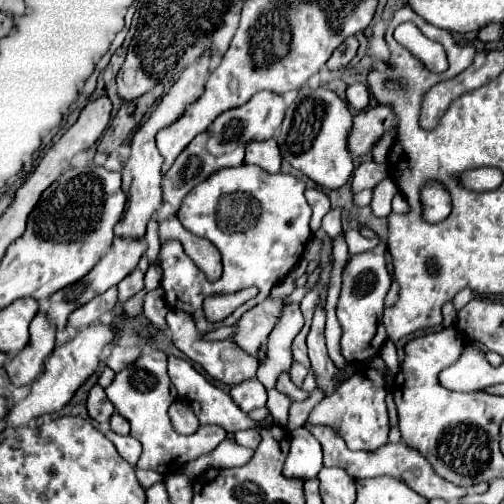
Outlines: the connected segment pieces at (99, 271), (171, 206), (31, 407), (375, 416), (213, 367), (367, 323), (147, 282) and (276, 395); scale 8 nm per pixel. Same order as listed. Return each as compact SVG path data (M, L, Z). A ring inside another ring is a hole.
M115 236L115 240L113 240L111 248L107 250L107 254L95 264L95 268L93 268L85 278L77 280L75 284L69 284L69 286L61 288L59 292L55 292L53 296L49 296L47 318L55 322L57 330L63 330L65 324L67 324L67 316L69 316L75 308L83 306L83 304L89 302L91 298L95 298L95 296L99 296L99 294L107 292L111 286L117 286L121 280L125 280L125 278L137 268L137 264L139 264L139 260L143 258L145 250L147 250L147 244L145 244L143 238L119 238L119 236Z
M257 92L247 104L227 110L221 116L217 116L209 128L205 132L201 132L175 160L175 164L171 166L171 170L167 172L167 176L163 178L163 206L157 212L161 216L161 220L169 218L171 214L175 214L183 202L183 198L191 192L191 188L195 188L201 180L209 178L213 172L221 170L221 168L233 168L233 166L241 166L243 158L245 158L245 148L247 144L255 142L255 140L269 140L273 138L275 130L281 126L283 116L285 116L285 100L281 94L275 92Z
M93 324L89 328L83 328L71 342L67 342L61 348L55 348L55 352L45 362L45 372L41 378L37 378L31 386L31 394L25 400L19 400L11 406L7 416L7 428L25 426L37 416L51 414L55 410L61 410L75 394L75 390L97 370L99 366L99 352L105 344L113 340L113 328L109 324Z
M361 368L357 370L349 380L341 384L341 388L329 396L323 398L309 414L309 424L325 424L331 426L347 444L349 450L365 450L375 452L377 448L385 446L387 434L389 434L389 418L387 418L387 406L385 406L386 383L383 372L377 368Z
M169 310L167 312L167 324L169 324L169 330L173 334L173 342L175 346L193 362L201 364L203 370L217 382L223 382L223 384L229 384L229 386L235 386L235 384L241 384L249 378L255 378L255 372L257 372L257 358L241 352L241 348L237 348L233 342L229 340L223 340L223 342L205 342L201 340L201 334L197 332L197 328L193 328L193 320L187 312L181 312L181 310Z
M379 242L373 250L351 256L351 260L343 270L343 286L337 304L337 314L343 330L341 354L345 356L347 362L365 362L377 356L381 350L381 346L371 346L371 342L377 336L379 324L383 324L385 296L389 292L389 270L387 270L385 252L387 252L387 244Z
M149 266L144 277L144 288L147 292L161 285L162 275L155 266Z
M277 388L267 390L267 394L269 394L267 408L269 408L269 412L271 412L275 424L285 426L285 422L287 422L287 410L289 410L289 406L291 406L291 400L289 400L285 394L281 394Z

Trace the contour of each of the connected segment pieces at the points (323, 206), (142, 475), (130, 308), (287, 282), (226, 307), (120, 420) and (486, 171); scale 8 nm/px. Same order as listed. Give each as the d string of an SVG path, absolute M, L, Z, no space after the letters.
M313 188L313 190L305 190L305 198L309 202L309 206L313 208L313 218L311 218L311 232L317 232L321 228L321 220L323 216L331 210L329 206L329 198L319 190L319 188Z
M135 470L137 472L137 478L139 478L139 482L141 482L141 486L143 488L149 488L149 486L153 486L155 482L161 482L163 480L163 476L159 474L159 472L155 472L155 470Z
M145 290L137 292L127 302L123 302L123 316L125 318L139 318L143 314L143 300L145 300Z
M287 276L272 288L270 296L274 299L283 299L289 296L294 289L295 285L293 279Z
M253 286L247 288L247 290L239 290L235 294L227 294L227 296L209 296L203 304L205 318L209 322L223 322L233 310L254 298L257 294L258 289Z
M113 414L111 416L111 430L113 432L117 432L117 434L121 434L121 436L127 436L129 434L129 422L121 416L121 414Z
M477 168L477 170L469 170L469 172L463 172L457 176L459 182L469 188L469 190L477 190L477 192L483 192L483 190L495 190L501 186L503 182L503 174L501 170L497 168Z

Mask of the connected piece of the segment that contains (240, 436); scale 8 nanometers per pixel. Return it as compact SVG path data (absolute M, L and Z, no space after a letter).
M243 430L243 432L237 432L233 436L233 440L237 440L237 444L241 444L241 446L247 446L247 448L255 450L257 444L259 444L259 434L253 432L253 430Z

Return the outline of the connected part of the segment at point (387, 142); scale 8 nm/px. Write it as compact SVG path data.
M389 130L389 132L385 132L385 134L375 142L375 146L373 146L373 150L371 150L371 156L373 156L375 162L379 162L379 164L385 164L385 162L387 162L387 154L389 154L389 150L391 150L393 136L395 136L393 130Z

